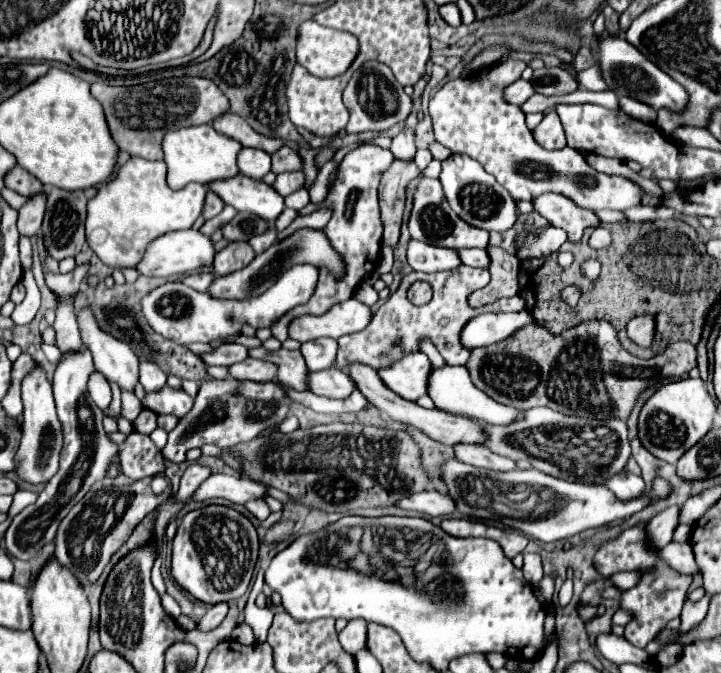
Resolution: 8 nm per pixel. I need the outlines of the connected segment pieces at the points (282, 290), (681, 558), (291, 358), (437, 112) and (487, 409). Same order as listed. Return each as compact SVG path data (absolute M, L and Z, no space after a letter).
M296 264L296 268L288 268L284 276L262 296L250 298L250 300L214 300L208 294L196 292L188 288L182 282L168 282L144 296L142 312L148 320L150 328L176 342L176 344L192 344L192 342L210 342L210 340L226 340L230 336L240 334L240 328L244 322L248 322L252 328L270 328L272 322L276 322L282 314L286 314L290 308L298 304L306 304L310 296L314 294L314 288L318 284L318 268L312 268L312 264Z
M670 542L668 546L662 548L660 552L662 560L666 560L674 570L682 572L682 574L688 574L688 576L694 576L694 574L700 574L700 568L694 560L694 554L692 554L692 548L690 544L678 544L678 542Z
M262 346L260 348L252 348L248 350L250 358L262 358L268 360L272 364L276 364L278 368L278 380L294 390L308 390L306 386L306 376L308 376L308 368L304 364L304 358L300 354L300 350L276 350L276 352L268 352Z
M508 56L500 64L476 72L476 76L448 80L436 92L436 96L432 96L428 108L436 142L454 154L468 154L470 158L478 160L484 170L492 174L498 184L502 184L518 200L532 200L532 196L556 192L588 210L626 210L630 206L640 206L642 190L634 182L596 172L586 164L580 152L568 146L550 152L536 144L524 122L524 112L520 106L506 104L502 98L504 88L516 82L524 68L526 62Z
M464 366L432 368L432 376L428 378L428 396L432 398L434 406L444 410L444 412L474 418L474 420L482 420L482 422L492 424L492 426L508 426L508 424L520 420L520 416L524 414L522 410L508 408L508 406L502 406L502 404L494 402L490 396L486 396L484 392L474 388L474 384L470 380L470 374L468 374L468 370Z

